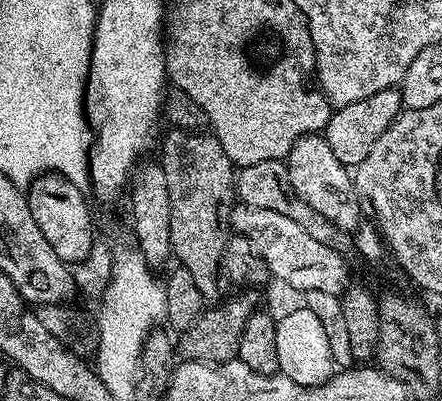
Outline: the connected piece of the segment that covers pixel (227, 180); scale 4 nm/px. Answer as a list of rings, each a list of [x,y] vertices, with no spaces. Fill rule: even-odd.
[[[171,128],[169,132],[170,134],[167,137],[165,134],[160,141],[160,149],[162,145],[160,164],[164,171],[164,179],[168,182],[168,203],[172,203],[170,252],[173,260],[192,275],[203,302],[218,303],[224,297],[222,260],[226,244],[232,236],[230,216],[236,204],[236,166],[228,159],[228,155],[224,155],[224,147],[220,147],[220,139],[216,139],[213,132],[189,133],[175,128]]]

